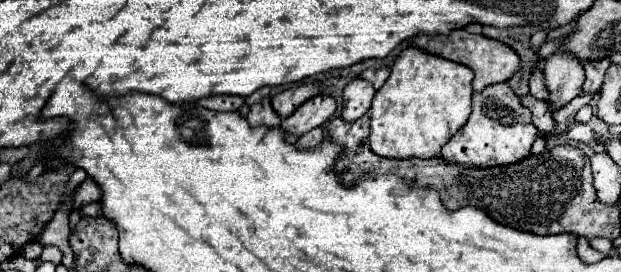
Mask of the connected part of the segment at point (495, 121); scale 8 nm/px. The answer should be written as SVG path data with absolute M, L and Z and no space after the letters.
M502 82L474 94L470 120L464 124L460 134L450 138L450 142L444 146L442 158L448 164L460 164L466 168L508 166L530 156L530 148L536 136L538 130L532 124L530 110L520 106L518 96L512 92L508 82Z

